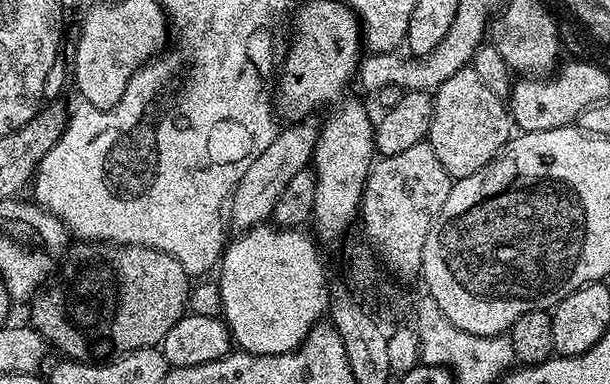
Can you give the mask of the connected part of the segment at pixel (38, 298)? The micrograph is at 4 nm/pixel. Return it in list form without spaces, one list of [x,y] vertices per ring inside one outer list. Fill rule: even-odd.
[[[78,242],[65,253],[62,264],[62,281],[50,284],[46,289],[35,291],[30,304],[32,327],[54,349],[59,348],[63,357],[75,362],[102,362],[111,355],[152,348],[161,345],[162,339],[176,326],[181,316],[187,315],[190,303],[192,278],[166,252],[135,244],[112,244],[109,242]],[[98,280],[102,280],[102,300],[110,304],[106,312],[106,329],[98,336]]]

